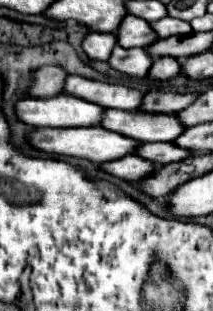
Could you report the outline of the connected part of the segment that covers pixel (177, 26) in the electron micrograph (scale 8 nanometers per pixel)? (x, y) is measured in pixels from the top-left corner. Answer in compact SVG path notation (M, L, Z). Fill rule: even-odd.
M165 16L163 20L157 20L151 24L153 30L157 32L159 38L169 38L169 36L175 36L175 34L191 34L191 24L185 22L185 20L175 20L171 16Z

